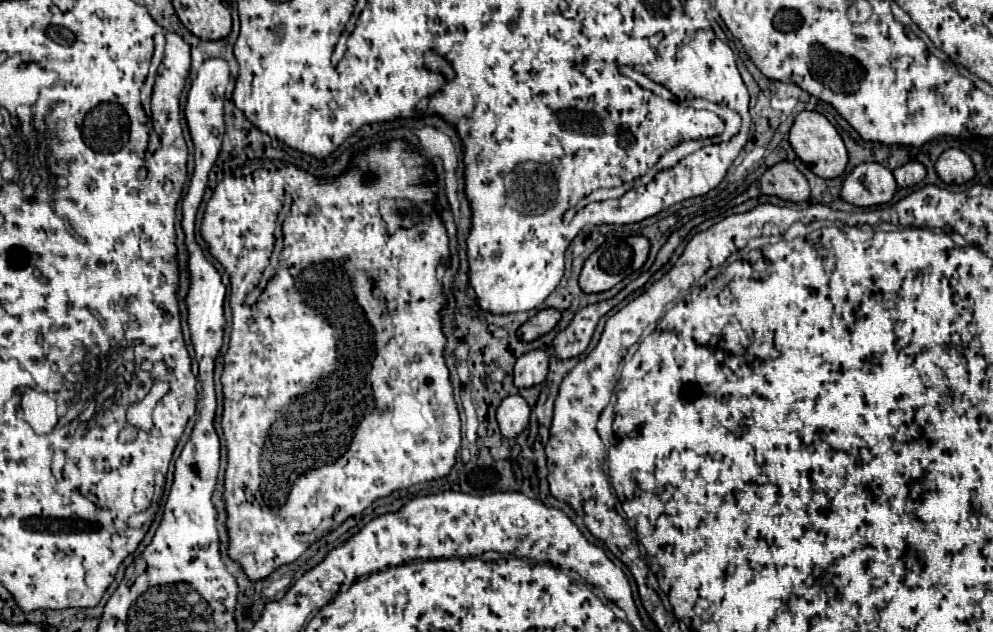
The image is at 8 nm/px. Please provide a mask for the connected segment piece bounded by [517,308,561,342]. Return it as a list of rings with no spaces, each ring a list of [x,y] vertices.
[[[547,308],[547,310],[539,310],[533,318],[529,318],[519,330],[517,330],[517,336],[521,342],[533,342],[535,338],[547,334],[549,330],[555,328],[555,324],[559,322],[561,318],[561,312],[559,310],[553,310],[553,308]]]

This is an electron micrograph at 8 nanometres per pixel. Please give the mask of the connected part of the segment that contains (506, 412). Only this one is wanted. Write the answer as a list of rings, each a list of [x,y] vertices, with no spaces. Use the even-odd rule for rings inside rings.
[[[519,394],[505,398],[497,408],[497,422],[505,438],[515,438],[529,422],[529,404]]]

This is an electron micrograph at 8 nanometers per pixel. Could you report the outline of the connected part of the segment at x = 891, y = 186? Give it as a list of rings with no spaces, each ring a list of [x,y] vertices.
[[[863,162],[845,178],[841,198],[855,206],[879,206],[887,204],[897,190],[895,178],[889,168],[877,162]]]

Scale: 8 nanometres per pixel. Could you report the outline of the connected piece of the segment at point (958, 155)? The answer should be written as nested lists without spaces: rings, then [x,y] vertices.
[[[959,148],[945,150],[939,156],[939,160],[935,162],[935,170],[937,170],[939,178],[947,184],[965,184],[975,176],[971,158]]]

